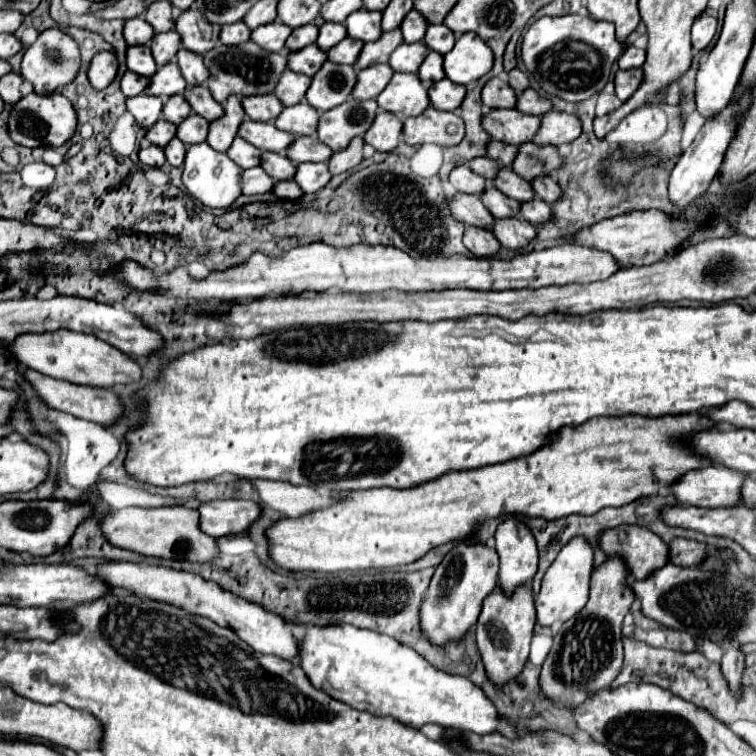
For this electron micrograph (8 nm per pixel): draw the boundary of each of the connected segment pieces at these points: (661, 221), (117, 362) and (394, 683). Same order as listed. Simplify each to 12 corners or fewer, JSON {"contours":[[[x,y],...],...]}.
{"contours":[[[658,210],[578,230],[572,242],[620,268],[666,258],[690,234]],[[22,334],[6,348],[44,376],[110,388],[140,366],[90,334]],[[306,626],[314,688],[420,728],[518,736],[464,676],[390,636]]]}

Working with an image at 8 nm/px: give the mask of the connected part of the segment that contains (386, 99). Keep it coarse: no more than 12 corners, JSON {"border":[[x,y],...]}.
{"border":[[396,72],[376,98],[378,108],[418,116],[428,92],[416,74]]}

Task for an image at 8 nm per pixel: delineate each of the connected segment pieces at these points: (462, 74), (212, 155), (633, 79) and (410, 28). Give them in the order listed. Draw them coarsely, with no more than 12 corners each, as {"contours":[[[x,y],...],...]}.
{"contours":[[[466,32],[444,54],[444,72],[466,86],[492,68],[494,56]],[[206,142],[188,146],[182,182],[206,208],[230,208],[240,166]],[[640,68],[618,70],[618,100],[626,102],[642,82]],[[410,10],[400,24],[406,44],[420,42],[426,20]]]}

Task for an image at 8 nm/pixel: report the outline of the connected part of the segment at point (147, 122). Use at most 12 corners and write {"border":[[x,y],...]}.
{"border":[[146,94],[126,100],[136,124],[150,128],[160,118],[162,98]]}

